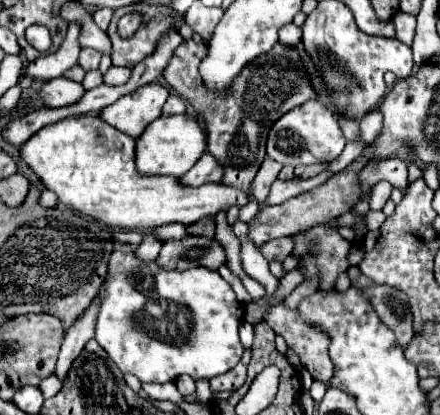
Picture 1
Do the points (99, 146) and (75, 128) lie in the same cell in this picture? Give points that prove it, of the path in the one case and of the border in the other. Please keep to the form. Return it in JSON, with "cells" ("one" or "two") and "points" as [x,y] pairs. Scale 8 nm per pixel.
{"cells":"one","points":[[87,138]]}

